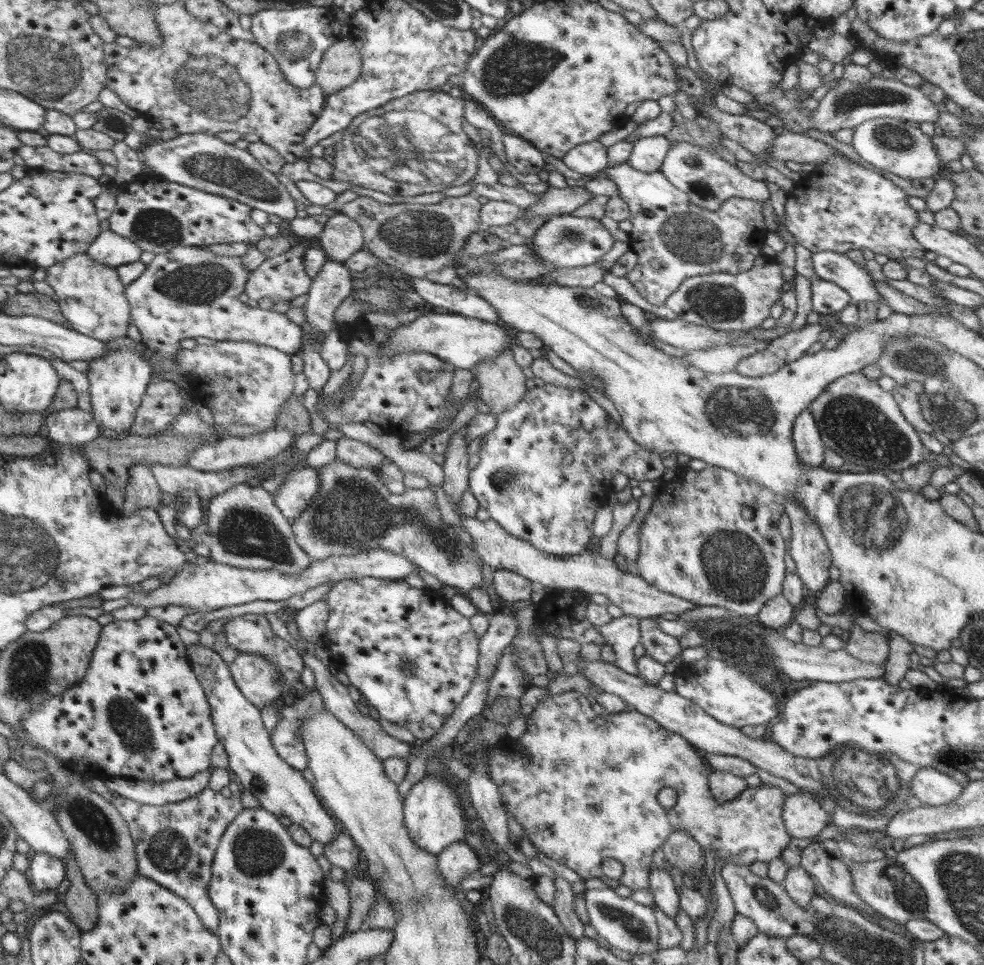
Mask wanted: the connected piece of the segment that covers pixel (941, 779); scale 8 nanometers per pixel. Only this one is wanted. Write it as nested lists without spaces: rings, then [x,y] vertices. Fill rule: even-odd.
[[[932,767],[923,768],[914,773],[909,782],[909,792],[926,806],[938,806],[955,800],[963,787],[946,773]]]

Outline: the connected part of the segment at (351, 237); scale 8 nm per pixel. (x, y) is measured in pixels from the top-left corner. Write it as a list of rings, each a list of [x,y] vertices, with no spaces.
[[[340,213],[329,218],[318,239],[324,255],[336,262],[348,260],[364,247],[359,224]]]

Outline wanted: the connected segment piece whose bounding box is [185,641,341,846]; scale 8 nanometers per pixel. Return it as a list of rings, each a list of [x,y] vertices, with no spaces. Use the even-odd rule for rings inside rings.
[[[200,641],[185,646],[185,656],[192,673],[200,682],[211,707],[211,718],[218,741],[226,750],[226,768],[241,788],[252,794],[260,806],[278,816],[288,816],[288,820],[304,828],[314,841],[326,846],[332,842],[340,830],[336,818],[322,804],[313,786],[302,776],[302,772],[286,764],[274,747],[269,734],[264,729],[261,712],[246,699],[231,676],[229,665],[213,648],[203,646]]]

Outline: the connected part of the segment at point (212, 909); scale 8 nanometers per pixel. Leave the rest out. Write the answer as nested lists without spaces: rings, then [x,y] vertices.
[[[208,787],[187,800],[162,806],[115,797],[111,803],[127,822],[134,840],[138,873],[181,896],[196,911],[200,921],[213,934],[217,934],[218,911],[207,890],[212,878],[211,866],[226,827],[238,816],[243,804],[238,799],[226,798],[221,792]]]

